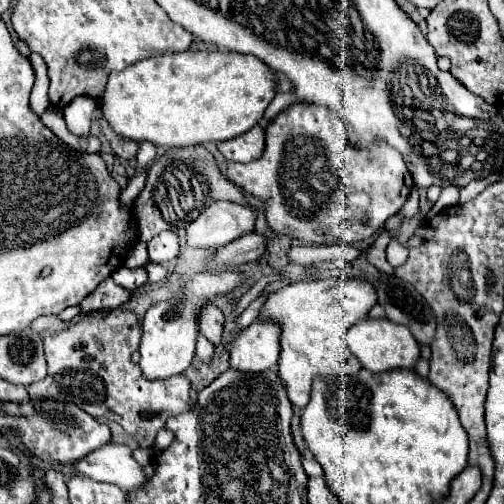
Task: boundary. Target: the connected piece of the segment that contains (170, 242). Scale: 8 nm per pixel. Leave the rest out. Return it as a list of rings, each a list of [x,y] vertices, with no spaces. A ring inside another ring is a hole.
[[[163,231],[147,243],[147,249],[149,249],[149,259],[153,263],[161,259],[173,259],[175,253],[179,253],[179,239],[171,231]]]

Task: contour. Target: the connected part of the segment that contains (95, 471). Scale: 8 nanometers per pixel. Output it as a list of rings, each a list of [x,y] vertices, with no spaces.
[[[105,443],[103,447],[77,461],[73,469],[95,481],[113,483],[123,491],[135,489],[145,483],[141,465],[131,457],[131,449],[121,443]]]

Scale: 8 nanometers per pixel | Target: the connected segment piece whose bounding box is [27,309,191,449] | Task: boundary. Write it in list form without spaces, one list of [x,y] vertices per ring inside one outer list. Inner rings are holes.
[[[123,309],[91,311],[81,321],[57,333],[41,333],[47,377],[27,385],[31,401],[55,399],[75,403],[99,421],[117,421],[141,447],[151,447],[157,431],[163,429],[169,417],[191,409],[189,379],[175,375],[165,381],[145,381],[141,369],[131,361],[131,353],[139,350],[141,333],[139,317]]]

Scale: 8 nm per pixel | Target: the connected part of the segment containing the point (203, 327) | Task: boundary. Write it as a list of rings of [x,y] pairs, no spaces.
[[[215,305],[203,307],[203,311],[199,311],[199,333],[217,345],[221,339],[221,329],[223,329],[223,313]]]

